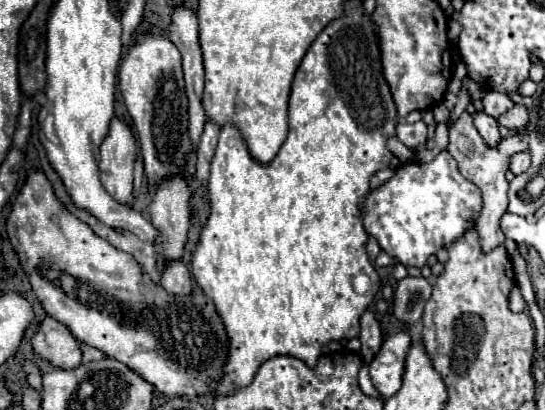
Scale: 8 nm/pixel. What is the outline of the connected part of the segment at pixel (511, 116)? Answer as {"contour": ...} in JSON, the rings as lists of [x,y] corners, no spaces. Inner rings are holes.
{"contour":[[[515,105],[515,107],[509,109],[507,113],[503,113],[497,121],[499,121],[501,127],[507,127],[507,129],[511,129],[511,131],[525,131],[527,121],[529,121],[527,109],[523,109],[523,105]]]}

